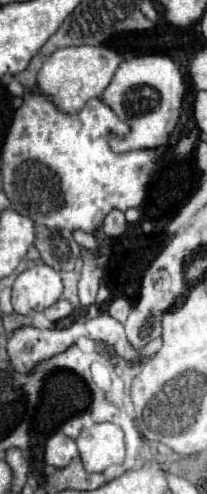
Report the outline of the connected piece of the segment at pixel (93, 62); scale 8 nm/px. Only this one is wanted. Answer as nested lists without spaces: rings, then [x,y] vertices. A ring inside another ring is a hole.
[[[69,46],[53,52],[47,62],[43,64],[37,84],[39,92],[53,98],[53,102],[63,110],[65,114],[79,112],[85,102],[93,96],[101,96],[105,88],[109,86],[117,66],[125,62],[125,56],[107,48],[107,46]]]

